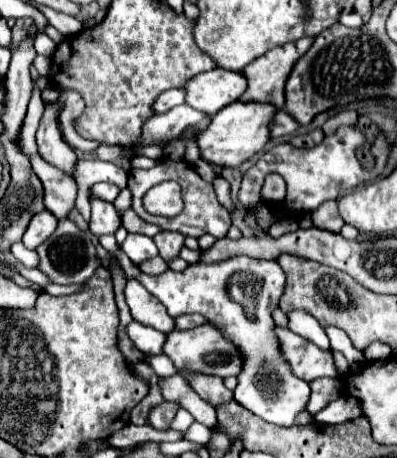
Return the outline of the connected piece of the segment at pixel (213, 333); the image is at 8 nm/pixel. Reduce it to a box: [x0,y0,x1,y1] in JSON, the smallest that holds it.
[163,324,241,376]

